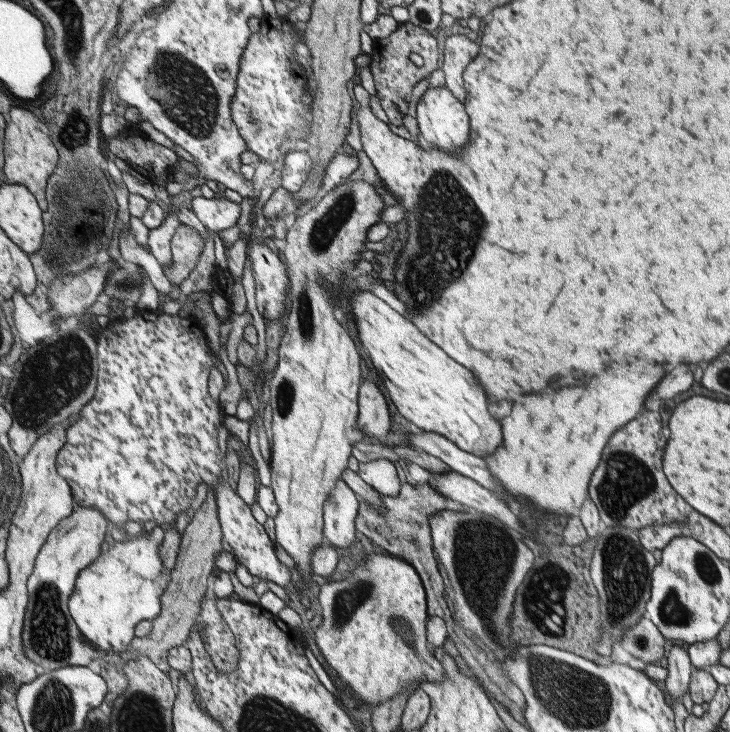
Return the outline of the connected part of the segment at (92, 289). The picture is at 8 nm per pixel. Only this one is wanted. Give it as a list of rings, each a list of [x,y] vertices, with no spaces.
[[[110,261],[99,268],[87,268],[78,276],[64,278],[62,282],[56,280],[47,293],[52,304],[51,312],[60,312],[66,318],[86,317],[86,310],[105,292],[108,277],[119,269],[120,264]]]

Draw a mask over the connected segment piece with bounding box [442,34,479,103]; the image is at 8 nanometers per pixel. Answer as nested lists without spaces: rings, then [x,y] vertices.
[[[450,34],[445,43],[445,65],[442,66],[446,79],[445,86],[464,103],[467,90],[463,81],[463,74],[466,67],[478,55],[479,45],[464,34]]]

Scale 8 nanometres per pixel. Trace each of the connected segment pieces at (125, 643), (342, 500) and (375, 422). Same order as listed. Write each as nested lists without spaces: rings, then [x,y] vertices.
[[[156,527],[152,533],[143,530],[140,537],[128,537],[124,542],[115,542],[109,548],[107,554],[102,553],[101,557],[86,570],[82,571],[78,579],[77,590],[70,599],[70,606],[73,617],[85,633],[85,638],[93,642],[106,655],[122,654],[128,650],[137,637],[137,628],[144,620],[154,621],[160,617],[163,611],[163,597],[167,594],[169,584],[173,581],[172,570],[164,564],[161,546],[166,540],[166,530]]]
[[[338,481],[337,487],[325,503],[324,540],[338,548],[348,548],[357,542],[354,521],[358,517],[359,500],[344,483]]]
[[[362,382],[360,396],[360,429],[364,431],[366,437],[378,438],[385,440],[392,420],[388,414],[388,406],[386,406],[386,398],[382,396],[380,388],[374,382]]]

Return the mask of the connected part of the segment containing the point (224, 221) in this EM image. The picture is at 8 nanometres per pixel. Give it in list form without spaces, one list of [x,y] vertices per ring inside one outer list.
[[[209,180],[208,184],[222,197],[213,197],[211,199],[203,196],[196,197],[192,202],[193,211],[196,212],[212,233],[234,228],[242,218],[242,206],[226,199],[224,196],[224,183]]]

